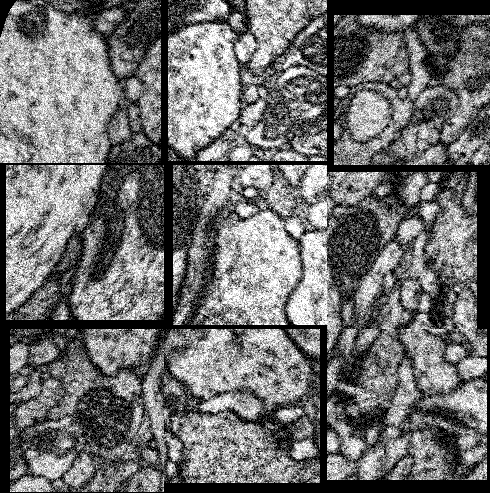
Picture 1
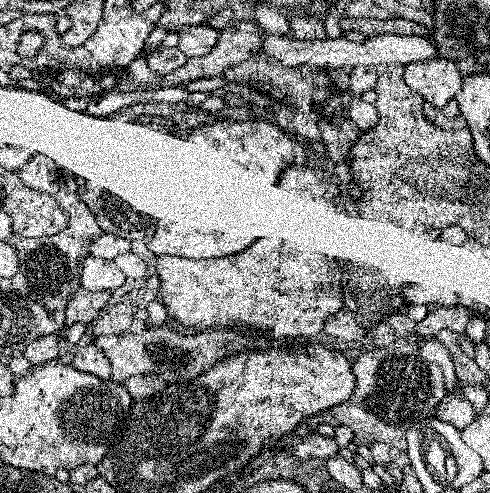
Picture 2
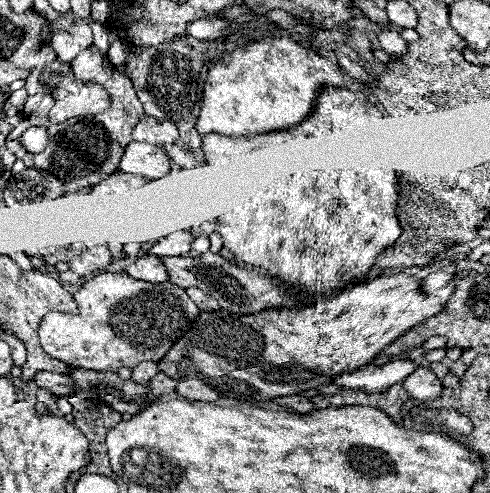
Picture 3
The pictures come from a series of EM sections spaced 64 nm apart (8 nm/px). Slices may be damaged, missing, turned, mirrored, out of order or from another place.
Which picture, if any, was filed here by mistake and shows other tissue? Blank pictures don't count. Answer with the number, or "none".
none

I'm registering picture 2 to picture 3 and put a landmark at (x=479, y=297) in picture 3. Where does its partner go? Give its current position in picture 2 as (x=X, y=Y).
(x=386, y=399)

